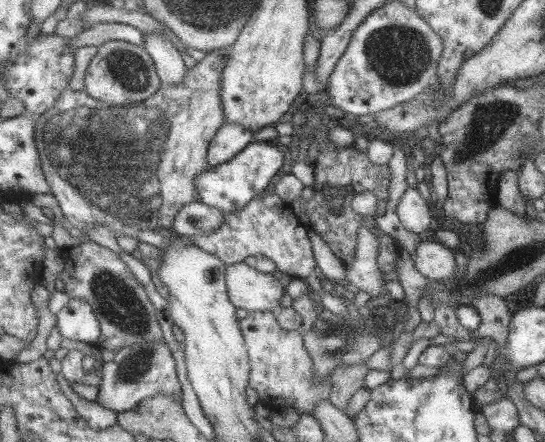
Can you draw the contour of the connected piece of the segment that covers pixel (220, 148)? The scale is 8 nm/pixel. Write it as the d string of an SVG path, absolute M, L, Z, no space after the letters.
M224 123L224 126L218 131L215 136L213 143L209 148L209 164L214 167L218 165L225 164L226 162L232 161L234 155L237 155L245 147L248 147L250 143L253 142L252 133L256 130L246 130L242 128L239 124Z

